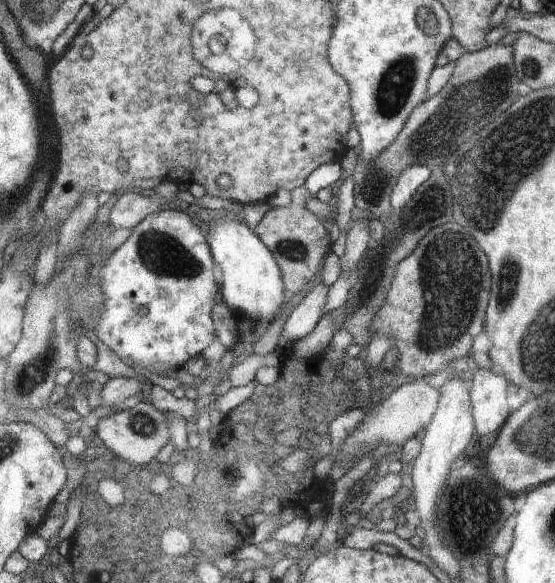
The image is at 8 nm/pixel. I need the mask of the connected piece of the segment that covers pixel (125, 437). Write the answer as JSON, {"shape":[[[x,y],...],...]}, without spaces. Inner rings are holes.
{"shape":[[[140,402],[132,408],[121,410],[99,421],[96,433],[105,443],[105,449],[114,451],[132,464],[156,463],[158,453],[166,443],[170,443],[168,419],[161,409],[152,403]]]}

